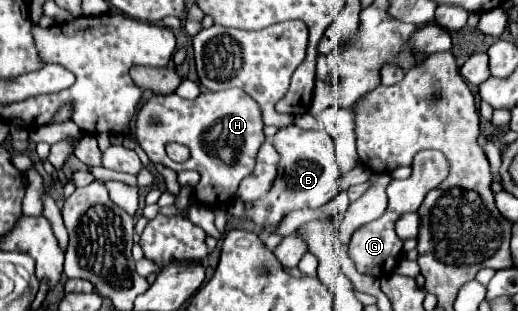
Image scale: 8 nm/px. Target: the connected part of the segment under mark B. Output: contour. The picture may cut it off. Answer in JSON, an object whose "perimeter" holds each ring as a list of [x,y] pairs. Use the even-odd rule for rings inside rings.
{"perimeter":[[[287,125],[275,133],[273,145],[281,157],[279,159],[281,175],[275,179],[273,189],[265,197],[253,201],[253,209],[245,209],[243,201],[235,201],[233,209],[229,209],[229,213],[233,217],[247,217],[257,225],[277,225],[281,221],[281,217],[287,215],[289,211],[303,209],[305,205],[311,209],[317,209],[317,207],[329,203],[331,199],[335,199],[341,191],[349,189],[351,185],[365,183],[371,175],[371,171],[365,165],[357,165],[349,173],[335,175],[335,169],[337,169],[335,145],[333,145],[333,139],[329,137],[329,133],[325,133],[321,129],[307,131],[297,125]]]}

